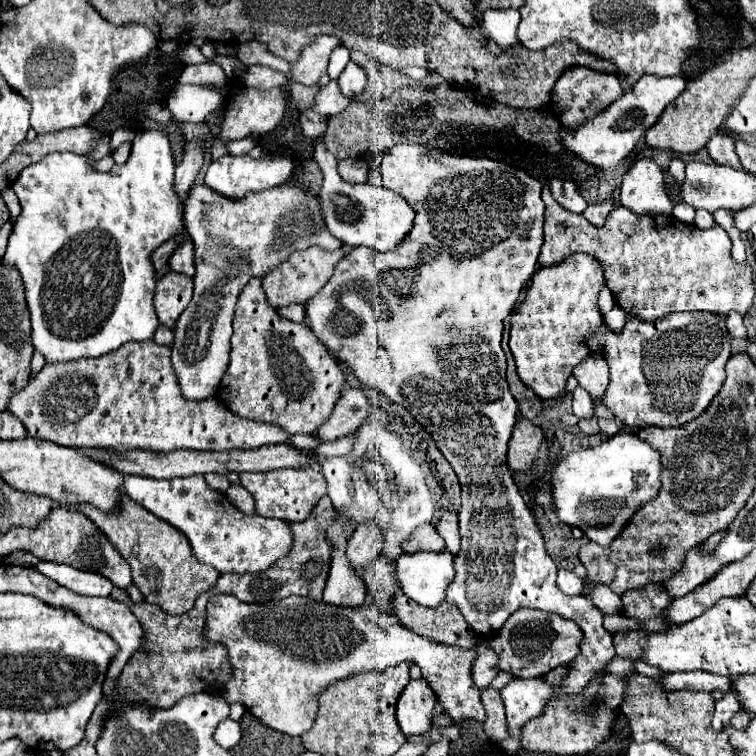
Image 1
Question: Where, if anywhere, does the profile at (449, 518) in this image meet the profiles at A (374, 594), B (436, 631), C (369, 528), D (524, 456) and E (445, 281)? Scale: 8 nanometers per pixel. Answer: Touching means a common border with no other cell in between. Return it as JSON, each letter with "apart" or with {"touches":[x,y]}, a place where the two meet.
{"A":"apart","B":"apart","C":"apart","D":"apart","E":{"touches":[459,534]}}

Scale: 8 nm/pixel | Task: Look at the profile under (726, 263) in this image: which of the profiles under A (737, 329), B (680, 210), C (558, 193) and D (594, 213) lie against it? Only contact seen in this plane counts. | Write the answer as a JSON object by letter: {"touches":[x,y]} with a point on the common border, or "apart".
{"A":{"touches":[735,311]},"B":{"touches":[681,221]},"C":{"touches":[560,203]},"D":{"touches":[604,222]}}

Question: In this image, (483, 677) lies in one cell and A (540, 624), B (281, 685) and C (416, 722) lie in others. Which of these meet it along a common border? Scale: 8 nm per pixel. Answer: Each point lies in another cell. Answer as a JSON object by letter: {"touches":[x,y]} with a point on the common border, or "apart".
{"A":{"touches":[497,657]},"B":{"touches":[471,671]},"C":"apart"}

